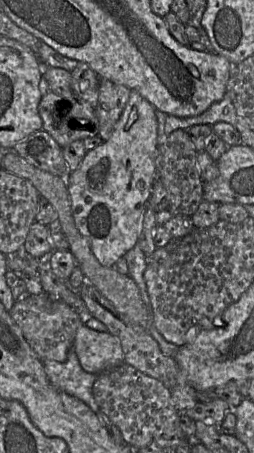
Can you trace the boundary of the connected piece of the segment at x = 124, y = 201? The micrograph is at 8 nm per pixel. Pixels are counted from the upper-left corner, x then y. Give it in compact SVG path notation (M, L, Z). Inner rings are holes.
M131 90L110 137L87 151L80 165L65 177L76 226L105 267L113 267L139 240L159 154L155 111L145 98Z

